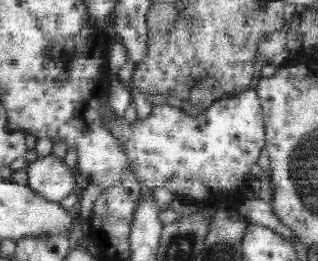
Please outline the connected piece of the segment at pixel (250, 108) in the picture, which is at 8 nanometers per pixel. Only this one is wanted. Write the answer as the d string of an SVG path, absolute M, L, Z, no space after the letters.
M247 86L241 93L237 95L232 95L230 97L226 97L225 99L220 99L217 103L213 103L208 109L205 109L203 113L197 115L197 117L192 117L192 115L186 115L184 111L177 109L177 107L170 106L169 104L161 104L156 105L152 109L150 115L145 119L137 118L133 123L129 123L125 116L119 116L113 108L109 108L106 113L106 117L108 117L108 124L106 125L106 129L116 137L116 141L120 143L120 145L124 146L125 155L129 158L130 169L136 175L136 178L141 181L142 185L150 188L152 191L156 188L165 187L165 189L169 189L173 194L179 196L187 196L189 198L193 198L195 203L197 203L197 207L205 206L215 206L217 208L221 206L227 205L237 205L237 200L243 196L244 185L251 178L251 168L252 165L257 163L261 150L265 147L265 128L264 128L264 115L263 108L261 108L261 100L260 96L257 95L257 87Z

